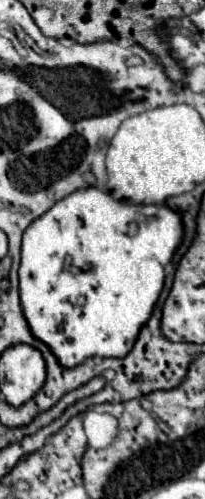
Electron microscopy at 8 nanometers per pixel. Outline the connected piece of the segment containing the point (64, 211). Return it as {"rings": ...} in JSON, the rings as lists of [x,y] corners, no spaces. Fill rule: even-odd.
{"rings":[[[85,188],[85,190],[77,190],[73,194],[69,194],[67,198],[55,202],[55,206],[51,210],[47,210],[43,216],[39,216],[35,222],[31,222],[31,226],[25,230],[23,234],[23,248],[21,248],[21,266],[19,266],[19,296],[21,296],[21,308],[23,314],[27,318],[29,330],[31,334],[35,334],[37,340],[41,340],[43,344],[49,346],[49,350],[55,354],[55,358],[59,358],[61,366],[79,366],[83,364],[87,358],[123,358],[123,354],[127,354],[143,326],[143,322],[147,322],[147,318],[153,312],[153,306],[163,290],[163,268],[171,262],[175,248],[179,246],[183,236],[183,228],[181,228],[181,216],[179,212],[163,206],[163,204],[153,204],[153,206],[133,206],[133,204],[125,204],[119,200],[113,200],[109,192],[99,190],[99,188]],[[131,224],[135,224],[135,232],[131,232]],[[79,298],[85,298],[83,304],[79,304]]]}

